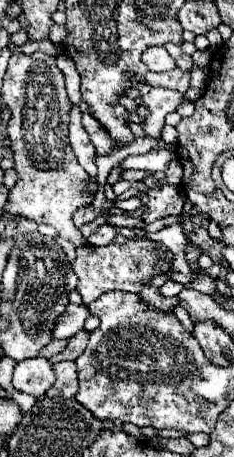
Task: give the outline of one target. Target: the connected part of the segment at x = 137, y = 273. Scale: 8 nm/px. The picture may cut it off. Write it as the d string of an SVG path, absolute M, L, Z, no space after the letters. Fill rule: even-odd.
M149 239L127 241L124 245L104 245L104 247L94 247L94 245L84 245L80 249L76 249L76 259L72 261L74 273L78 277L78 287L76 291L82 295L82 303L90 305L98 295L120 289L120 291L132 291L138 293L144 301L150 301L152 307L160 307L160 311L172 311L172 307L176 307L176 299L174 297L162 297L158 293L158 289L146 287L140 289L140 283L146 281L152 275L161 274L156 263L158 259L166 259L170 263L170 271L174 271L172 266L172 253L159 242ZM161 250L161 257L158 256L158 251Z

